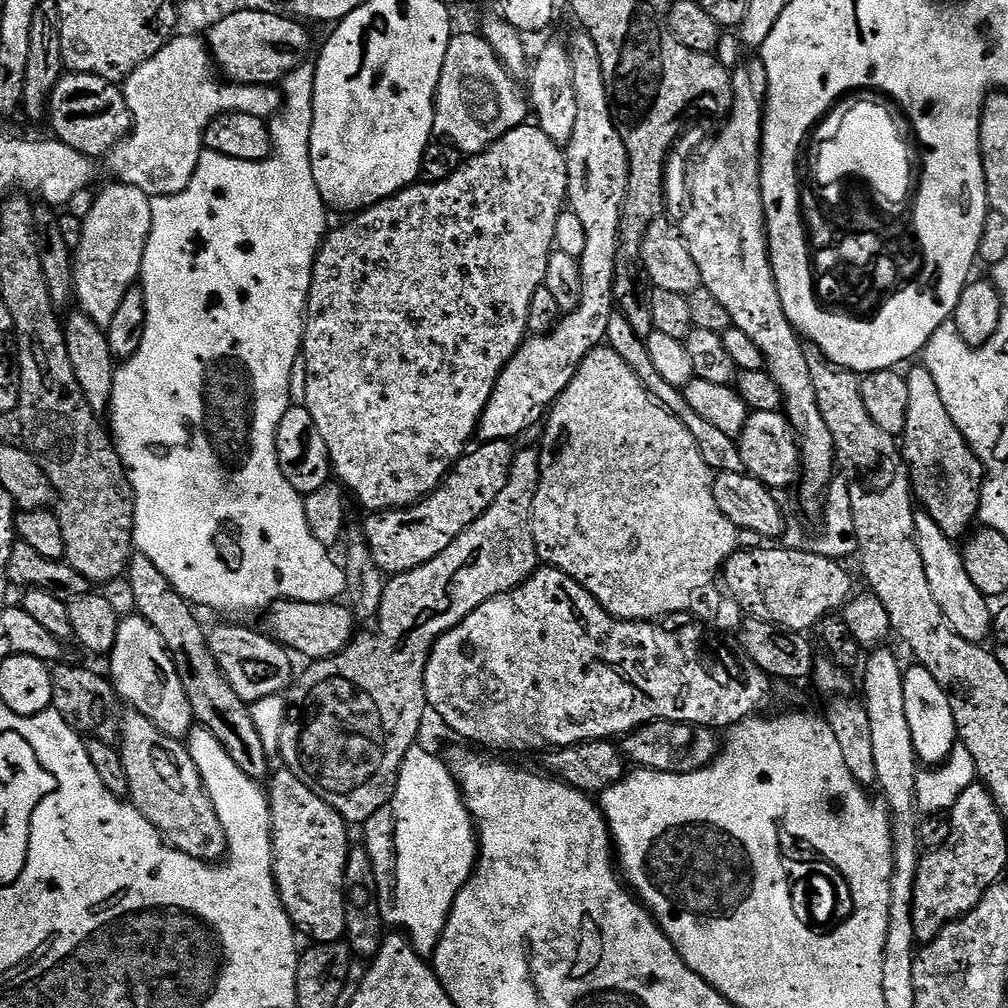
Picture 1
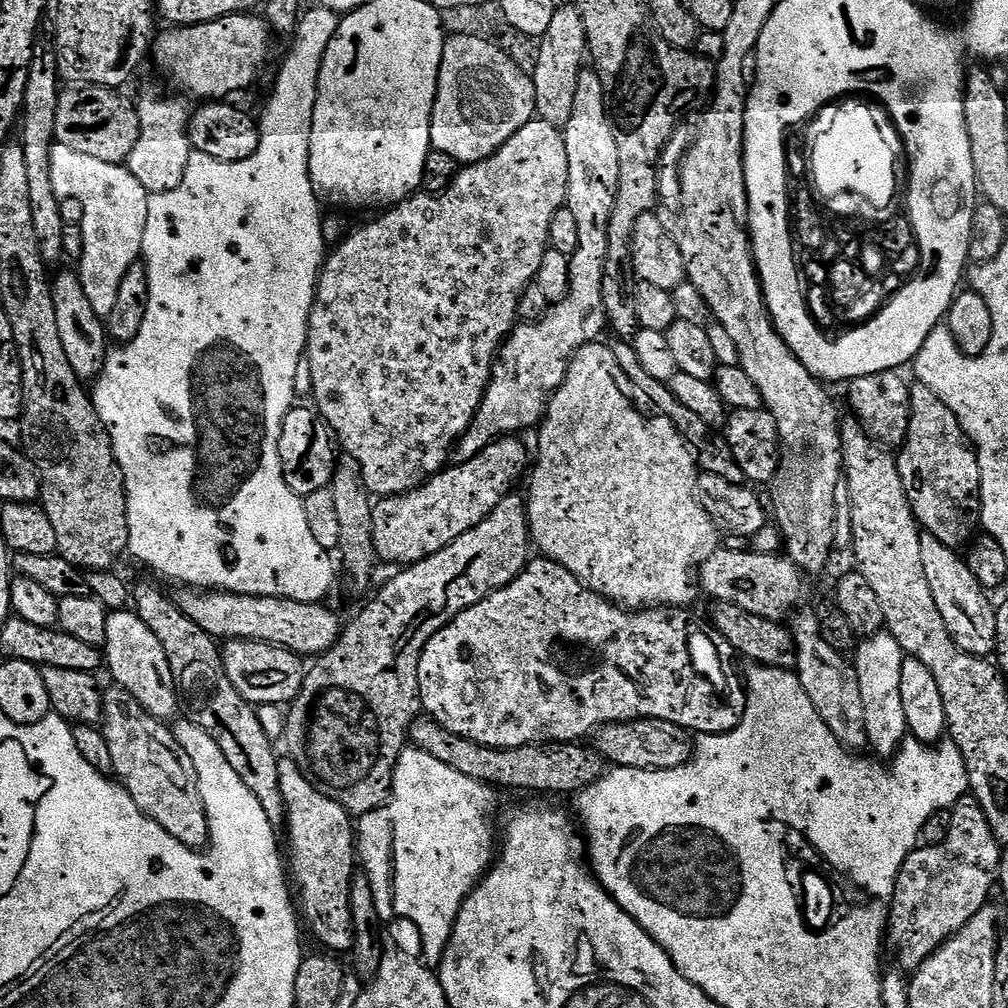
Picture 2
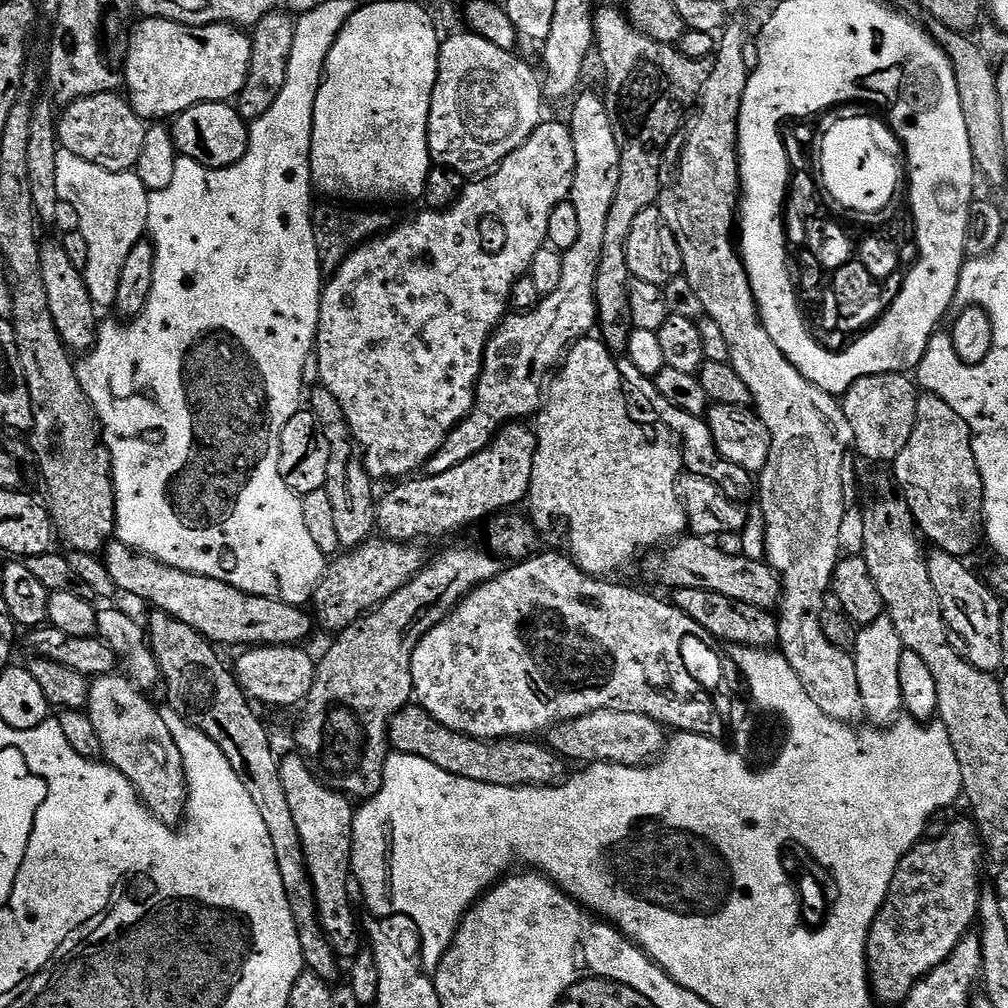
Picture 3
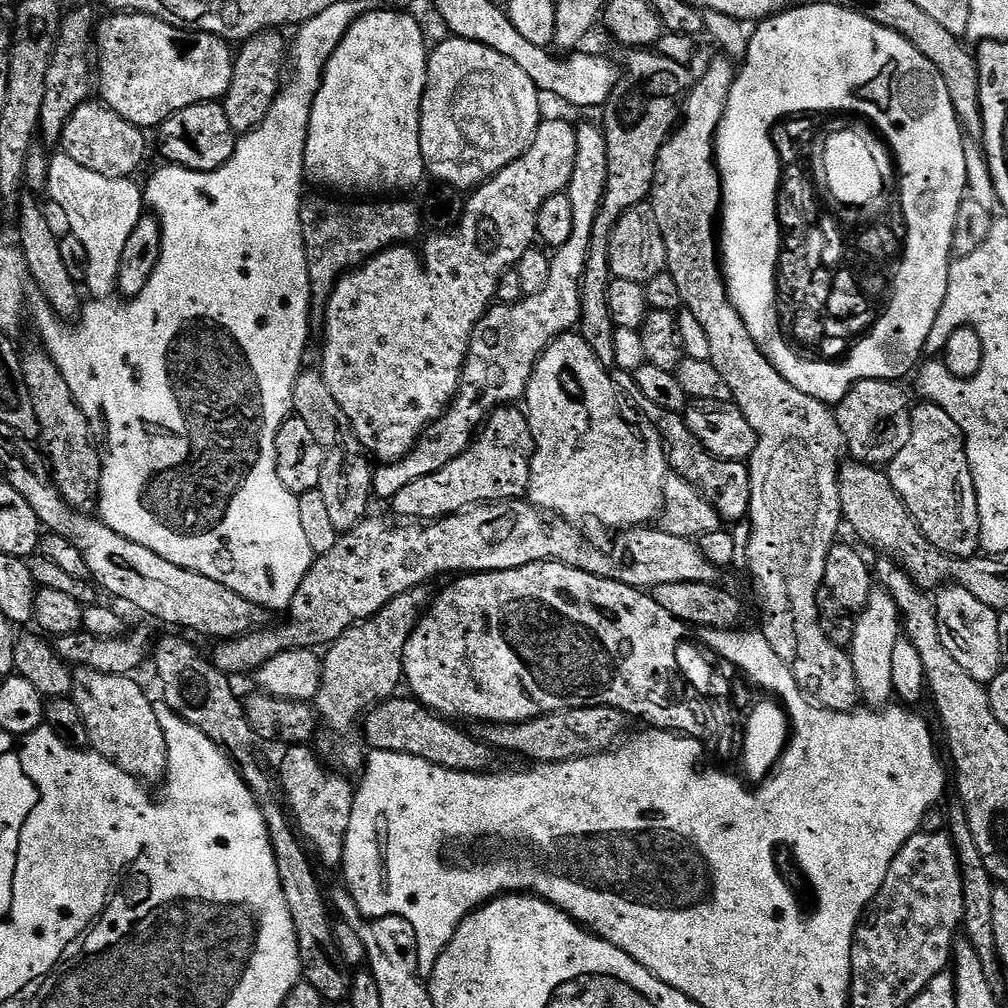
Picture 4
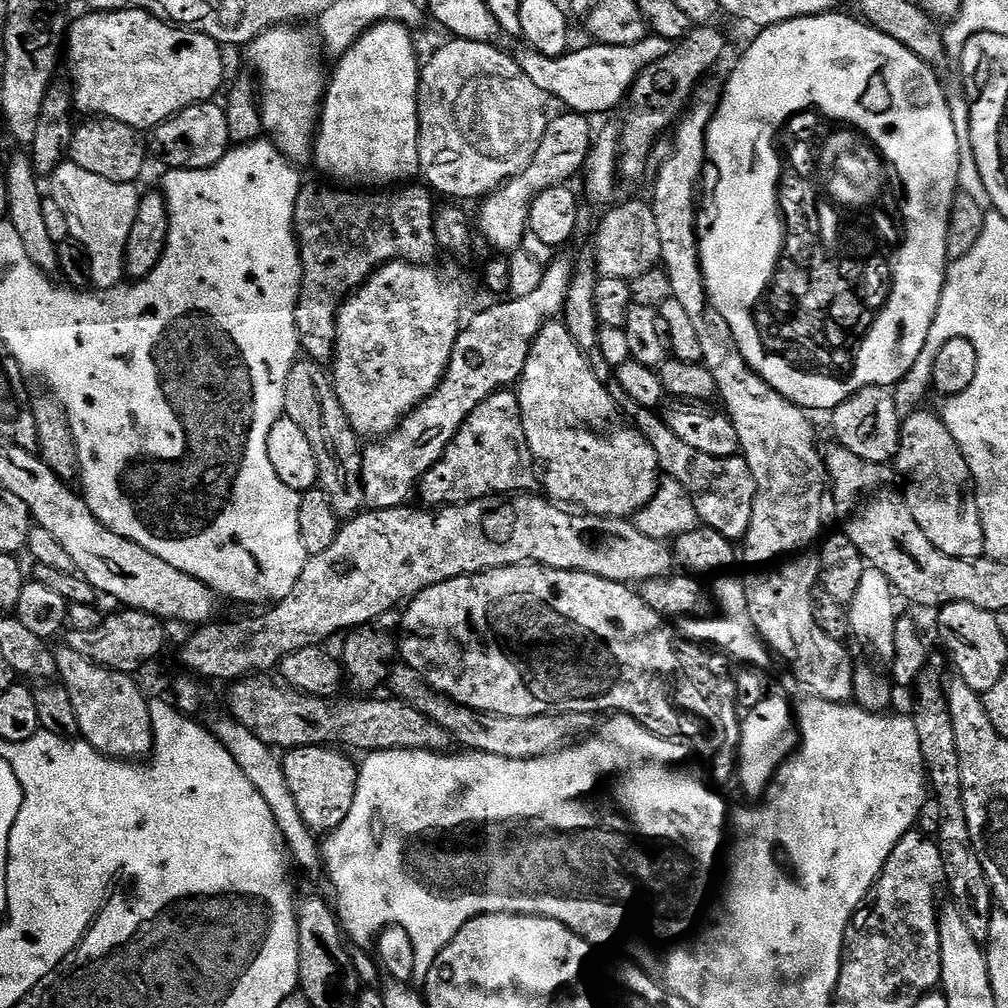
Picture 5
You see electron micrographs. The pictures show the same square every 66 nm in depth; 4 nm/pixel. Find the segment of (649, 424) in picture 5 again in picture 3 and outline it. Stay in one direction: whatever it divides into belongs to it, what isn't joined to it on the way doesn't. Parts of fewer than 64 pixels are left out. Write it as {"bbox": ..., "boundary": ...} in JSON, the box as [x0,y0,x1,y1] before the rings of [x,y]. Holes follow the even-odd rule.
{"bbox":[644,394,754,501],"boundary":[[[649,394],[645,398],[644,404],[673,432],[675,443],[680,450],[680,459],[683,467],[687,469],[691,475],[701,476],[716,484],[718,490],[727,500],[743,501],[743,496],[748,491],[753,491],[754,476],[753,473],[742,470],[742,466],[732,464],[728,460],[720,457],[720,452],[714,446],[712,435],[709,432],[709,426],[704,416],[695,416],[694,414],[686,414],[686,410],[678,410],[678,406],[670,406],[670,402],[666,402],[664,398],[655,394]]]}

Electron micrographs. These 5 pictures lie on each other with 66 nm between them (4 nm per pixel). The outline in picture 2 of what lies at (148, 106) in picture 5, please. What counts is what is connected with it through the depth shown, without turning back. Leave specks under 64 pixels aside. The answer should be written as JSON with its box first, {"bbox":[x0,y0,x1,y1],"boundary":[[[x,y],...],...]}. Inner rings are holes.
{"bbox":[154,14,270,102],"boundary":[[[241,14],[239,16],[223,16],[205,24],[190,24],[179,30],[161,31],[154,40],[156,64],[172,79],[176,88],[197,96],[197,101],[212,102],[217,98],[228,98],[231,92],[240,92],[248,88],[256,80],[264,59],[268,56],[268,36],[270,29],[259,15]]]}

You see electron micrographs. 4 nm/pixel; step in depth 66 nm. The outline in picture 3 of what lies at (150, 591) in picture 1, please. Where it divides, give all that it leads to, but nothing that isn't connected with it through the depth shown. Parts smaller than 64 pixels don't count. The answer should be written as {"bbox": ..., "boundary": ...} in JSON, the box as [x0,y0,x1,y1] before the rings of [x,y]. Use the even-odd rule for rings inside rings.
{"bbox":[146,610,341,982],"boundary":[[[159,610],[151,614],[153,616],[146,623],[146,632],[160,667],[162,688],[168,691],[167,707],[184,717],[184,721],[191,727],[206,734],[206,738],[210,738],[210,742],[214,742],[214,746],[226,754],[226,762],[234,766],[238,782],[246,786],[246,794],[250,794],[258,814],[262,814],[262,823],[270,833],[270,842],[274,846],[274,858],[278,862],[280,885],[288,899],[288,910],[300,931],[300,959],[303,967],[329,982],[335,982],[339,976],[341,979],[341,961],[324,937],[320,919],[316,916],[316,899],[298,838],[298,828],[294,826],[294,814],[290,814],[290,802],[286,802],[286,790],[282,790],[280,762],[277,753],[272,753],[272,748],[268,745],[268,732],[264,729],[263,722],[256,717],[257,709],[236,683],[229,665],[227,668],[220,661],[220,656],[216,653],[219,651],[211,640],[198,634],[198,630],[186,626],[186,622],[178,622],[178,618],[170,614]]]}

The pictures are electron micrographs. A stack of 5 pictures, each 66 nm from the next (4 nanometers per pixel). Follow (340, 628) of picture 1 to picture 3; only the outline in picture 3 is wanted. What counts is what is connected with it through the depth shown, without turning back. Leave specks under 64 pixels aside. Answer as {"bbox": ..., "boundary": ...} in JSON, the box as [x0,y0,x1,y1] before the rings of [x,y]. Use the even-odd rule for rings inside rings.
{"bbox":[102,542,314,646],"boundary":[[[119,542],[109,543],[103,549],[102,561],[110,578],[116,583],[116,587],[121,593],[129,592],[130,595],[137,596],[140,600],[149,600],[153,604],[151,606],[153,609],[178,618],[178,622],[186,622],[186,626],[198,630],[198,634],[202,634],[216,646],[221,646],[220,644],[300,646],[305,643],[303,640],[311,634],[312,628],[314,629],[313,617],[299,604],[287,604],[274,598],[246,594],[226,582],[218,582],[218,578],[206,578],[166,566],[159,560],[155,560],[154,557],[137,554],[133,549]]]}

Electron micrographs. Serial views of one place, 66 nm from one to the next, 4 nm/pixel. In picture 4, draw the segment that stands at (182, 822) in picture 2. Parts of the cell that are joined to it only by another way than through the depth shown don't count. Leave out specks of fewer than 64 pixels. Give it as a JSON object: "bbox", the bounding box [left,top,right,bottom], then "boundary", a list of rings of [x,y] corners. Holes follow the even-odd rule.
{"bbox":[70,668,168,782],"boundary":[[[78,668],[72,674],[70,699],[74,702],[74,706],[78,706],[78,714],[82,714],[82,722],[86,726],[91,751],[106,758],[111,764],[118,766],[126,774],[130,774],[135,780],[160,782],[168,773],[166,734],[162,734],[162,722],[158,722],[156,704],[148,701],[147,694],[134,681],[132,676],[102,674],[93,668]]]}

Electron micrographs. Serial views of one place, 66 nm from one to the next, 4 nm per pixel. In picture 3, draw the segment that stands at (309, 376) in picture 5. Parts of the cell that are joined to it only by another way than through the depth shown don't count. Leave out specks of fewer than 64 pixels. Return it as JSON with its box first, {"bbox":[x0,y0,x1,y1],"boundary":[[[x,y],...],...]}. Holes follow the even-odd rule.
{"bbox":[310,386,374,550],"boundary":[[[316,386],[313,390],[310,411],[316,417],[316,422],[324,433],[324,440],[328,443],[328,469],[323,488],[330,494],[330,507],[334,510],[334,527],[338,533],[338,542],[341,549],[351,550],[373,535],[374,495],[372,496],[372,487],[374,487],[374,481],[364,471],[364,465],[358,459],[352,432],[344,423],[338,402],[323,386]]]}

